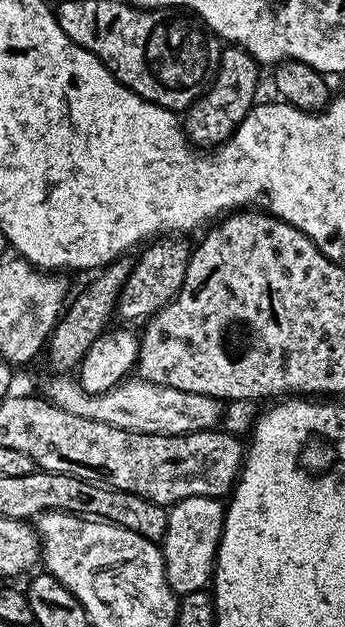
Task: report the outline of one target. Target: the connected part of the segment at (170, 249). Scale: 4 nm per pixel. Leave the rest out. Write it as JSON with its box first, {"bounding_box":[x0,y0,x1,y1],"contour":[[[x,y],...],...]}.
{"bounding_box":[116,238,193,321],"contour":[[[156,238],[143,249],[140,257],[135,257],[130,278],[120,287],[120,297],[116,303],[116,311],[121,321],[147,321],[170,303],[182,290],[182,282],[186,278],[188,264],[192,261],[193,245],[187,244],[184,238]]]}

